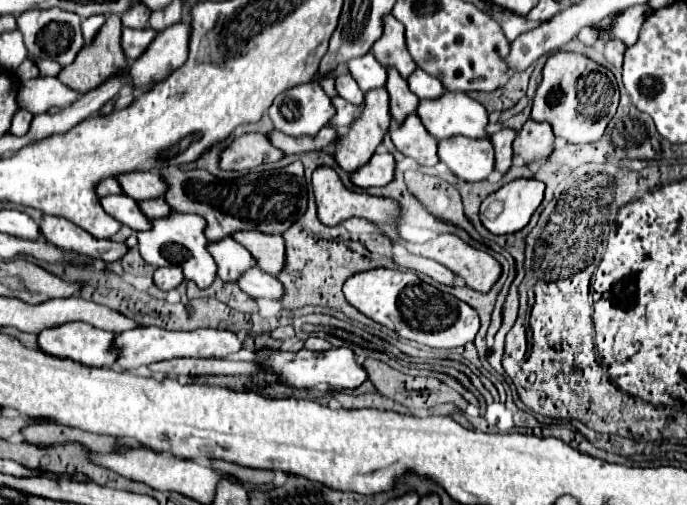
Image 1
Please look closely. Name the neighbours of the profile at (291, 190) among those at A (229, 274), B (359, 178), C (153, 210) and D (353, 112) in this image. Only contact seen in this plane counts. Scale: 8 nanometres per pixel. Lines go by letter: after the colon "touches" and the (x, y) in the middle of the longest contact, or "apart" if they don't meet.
A: touches (220, 240)
B: apart
C: touches (168, 204)
D: apart

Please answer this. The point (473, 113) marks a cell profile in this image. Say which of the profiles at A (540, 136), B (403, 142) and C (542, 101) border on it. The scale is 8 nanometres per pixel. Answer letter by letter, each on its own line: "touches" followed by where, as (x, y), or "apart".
A: apart
B: touches (426, 128)
C: apart

